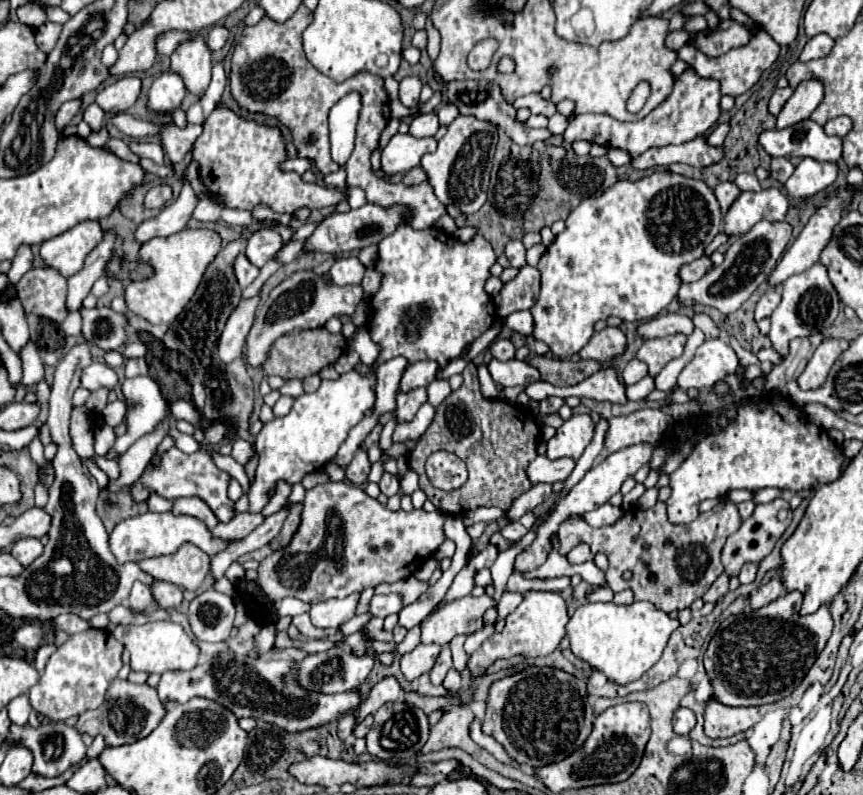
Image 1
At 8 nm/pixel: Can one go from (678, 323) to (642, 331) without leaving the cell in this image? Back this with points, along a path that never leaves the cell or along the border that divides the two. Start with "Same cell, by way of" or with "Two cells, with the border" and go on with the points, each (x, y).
Same cell, by way of (660, 325)

